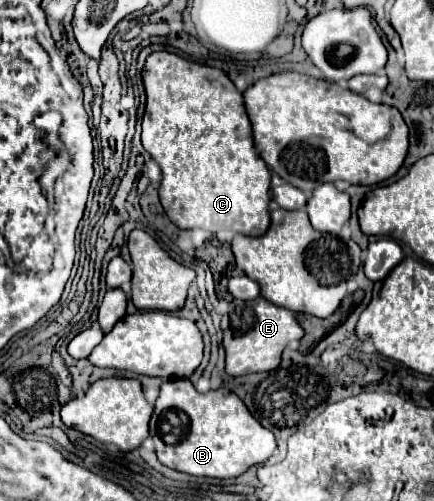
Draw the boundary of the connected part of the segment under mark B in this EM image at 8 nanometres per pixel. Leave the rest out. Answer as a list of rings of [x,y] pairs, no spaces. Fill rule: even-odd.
[[[173,378],[161,384],[161,394],[155,402],[155,410],[151,418],[151,438],[155,442],[157,458],[165,466],[191,476],[209,476],[209,478],[237,478],[243,472],[247,472],[251,466],[267,462],[273,450],[277,448],[273,432],[263,428],[261,422],[253,418],[253,414],[247,410],[241,398],[237,398],[237,394],[233,394],[227,388],[201,394],[187,378]]]

